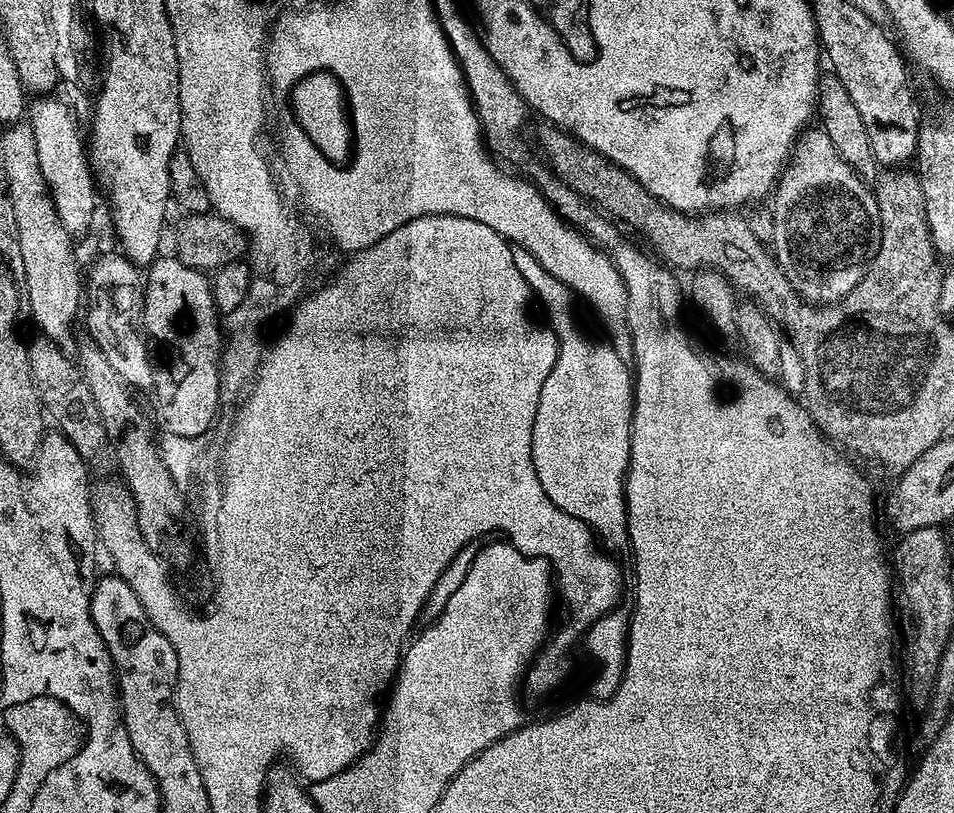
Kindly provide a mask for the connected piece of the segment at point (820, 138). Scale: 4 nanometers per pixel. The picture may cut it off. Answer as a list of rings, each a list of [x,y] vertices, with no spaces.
[[[812,126],[797,136],[796,147],[793,148],[788,163],[784,165],[784,171],[780,173],[780,179],[774,189],[774,195],[771,200],[770,213],[774,224],[774,240],[771,247],[774,249],[774,255],[780,264],[781,270],[784,271],[784,277],[788,279],[788,285],[796,291],[799,299],[813,306],[839,304],[844,297],[850,294],[850,290],[854,290],[854,286],[858,286],[861,278],[867,274],[868,267],[872,264],[872,259],[878,254],[880,249],[880,215],[878,214],[876,198],[869,181],[862,180],[850,166],[850,162],[846,162],[846,158],[842,158],[842,154],[838,154],[838,150],[834,150],[834,142],[830,142],[830,138],[824,131],[819,127]]]

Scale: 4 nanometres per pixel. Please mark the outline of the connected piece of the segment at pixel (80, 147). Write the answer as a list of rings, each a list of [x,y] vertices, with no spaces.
[[[40,98],[30,108],[30,123],[34,134],[34,146],[38,147],[38,162],[46,178],[48,191],[55,204],[56,213],[71,236],[85,235],[89,231],[92,210],[98,205],[96,180],[83,144],[76,129],[77,117],[63,99]]]

